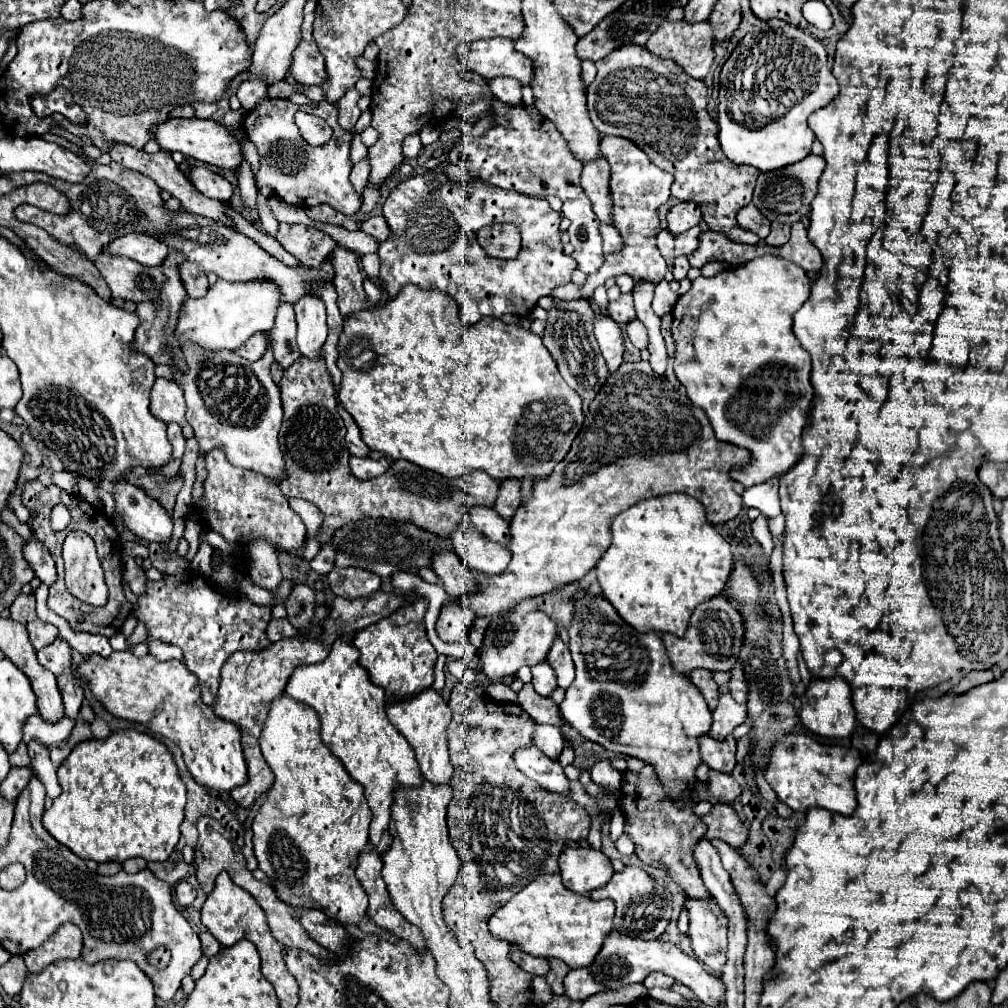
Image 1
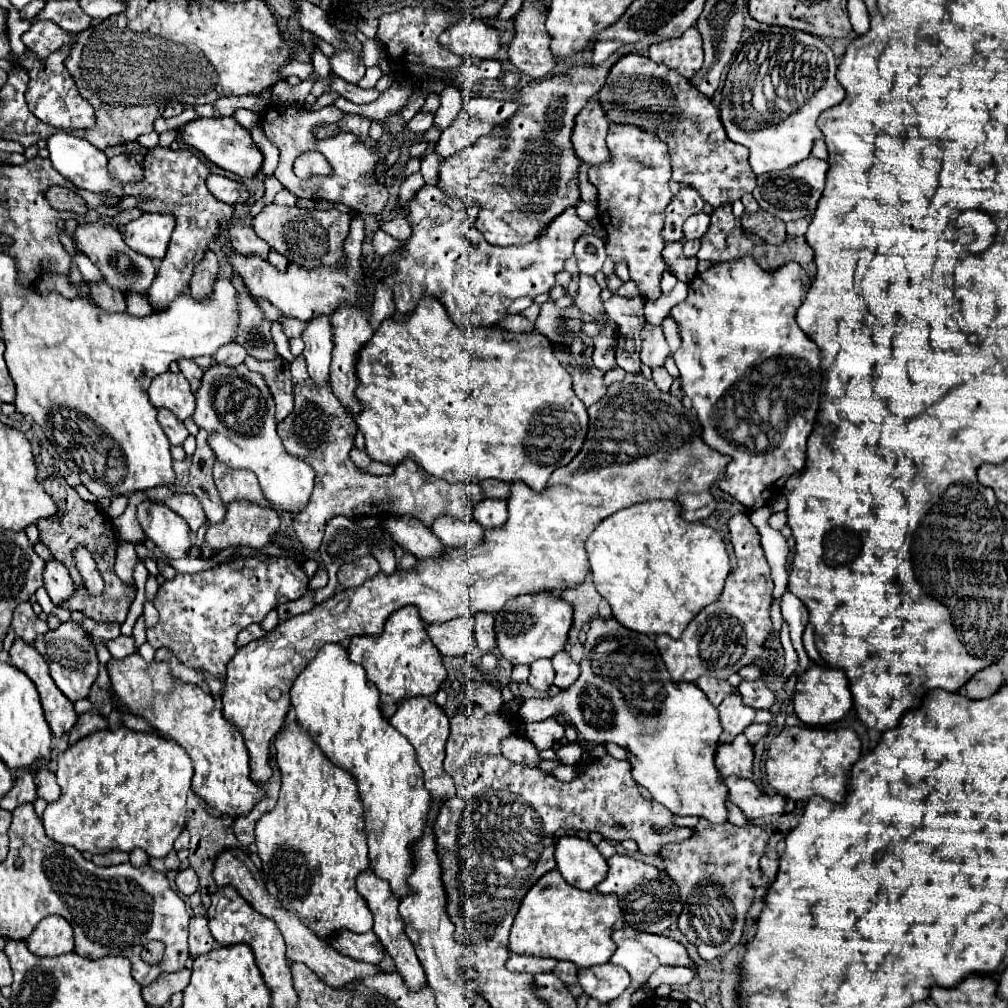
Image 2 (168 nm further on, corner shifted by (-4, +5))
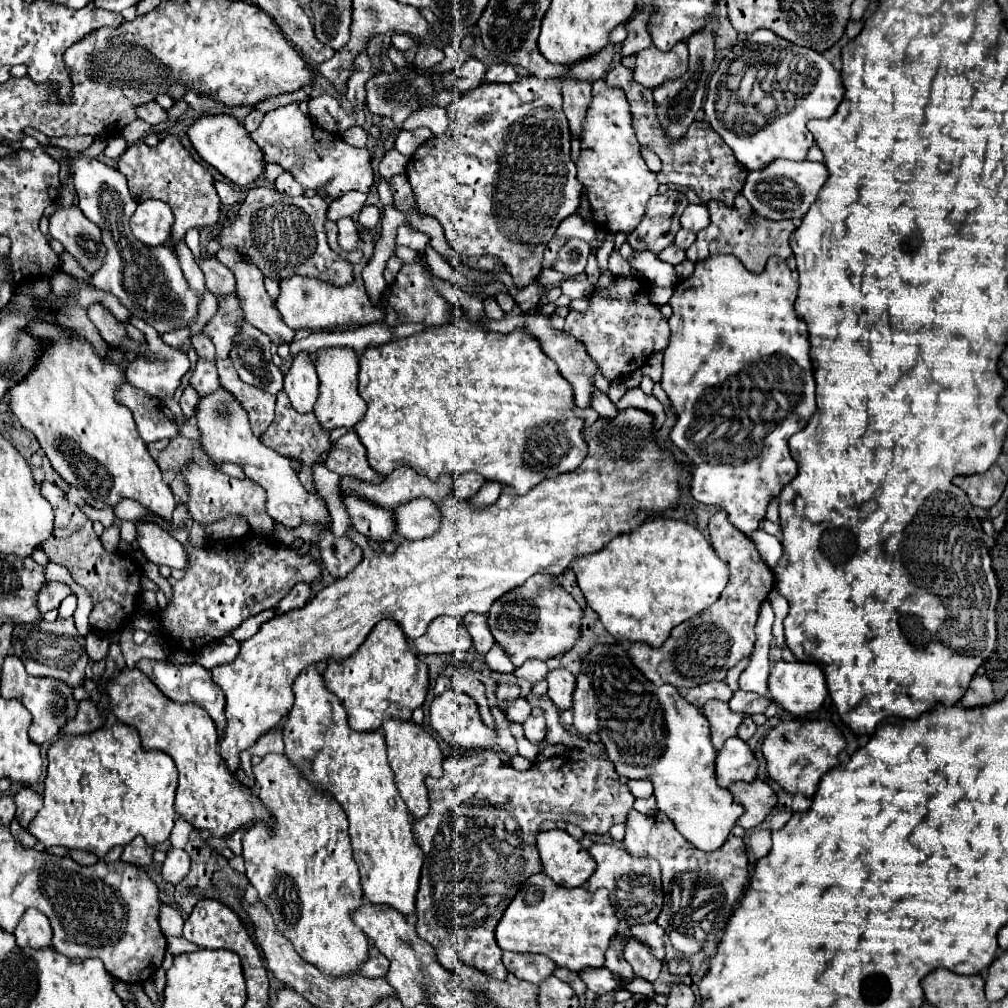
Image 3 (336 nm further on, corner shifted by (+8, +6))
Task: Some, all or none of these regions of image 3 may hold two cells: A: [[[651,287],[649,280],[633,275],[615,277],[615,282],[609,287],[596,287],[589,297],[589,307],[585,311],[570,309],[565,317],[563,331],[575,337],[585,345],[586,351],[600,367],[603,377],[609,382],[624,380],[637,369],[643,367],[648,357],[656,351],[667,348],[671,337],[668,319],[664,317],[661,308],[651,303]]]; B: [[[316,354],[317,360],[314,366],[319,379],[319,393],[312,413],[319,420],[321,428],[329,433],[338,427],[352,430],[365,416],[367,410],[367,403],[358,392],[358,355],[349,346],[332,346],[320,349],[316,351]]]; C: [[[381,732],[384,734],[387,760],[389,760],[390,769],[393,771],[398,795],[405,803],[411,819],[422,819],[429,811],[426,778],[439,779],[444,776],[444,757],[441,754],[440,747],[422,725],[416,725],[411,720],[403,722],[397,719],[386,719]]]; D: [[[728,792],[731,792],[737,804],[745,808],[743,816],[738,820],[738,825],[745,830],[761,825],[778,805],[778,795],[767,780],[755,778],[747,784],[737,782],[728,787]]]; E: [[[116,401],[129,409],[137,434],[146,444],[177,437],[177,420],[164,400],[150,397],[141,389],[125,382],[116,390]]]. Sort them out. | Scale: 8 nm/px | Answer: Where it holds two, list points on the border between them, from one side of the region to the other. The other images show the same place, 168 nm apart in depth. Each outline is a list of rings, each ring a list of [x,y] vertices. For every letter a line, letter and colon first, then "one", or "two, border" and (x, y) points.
A: one
B: one
C: one
D: one
E: one

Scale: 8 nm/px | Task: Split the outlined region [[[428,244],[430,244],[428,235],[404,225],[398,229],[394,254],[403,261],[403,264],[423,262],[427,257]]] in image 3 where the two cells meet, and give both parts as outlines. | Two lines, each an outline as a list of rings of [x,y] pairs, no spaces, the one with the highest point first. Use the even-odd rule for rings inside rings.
[[[408,225],[399,227],[396,235],[396,246],[407,246],[425,258],[427,257],[428,244],[430,244],[430,238],[425,233],[415,231]]]
[[[396,246],[394,254],[396,257],[399,257],[401,261],[403,261],[403,264],[411,264],[424,261],[422,254],[413,251],[413,249],[409,249],[407,246]]]

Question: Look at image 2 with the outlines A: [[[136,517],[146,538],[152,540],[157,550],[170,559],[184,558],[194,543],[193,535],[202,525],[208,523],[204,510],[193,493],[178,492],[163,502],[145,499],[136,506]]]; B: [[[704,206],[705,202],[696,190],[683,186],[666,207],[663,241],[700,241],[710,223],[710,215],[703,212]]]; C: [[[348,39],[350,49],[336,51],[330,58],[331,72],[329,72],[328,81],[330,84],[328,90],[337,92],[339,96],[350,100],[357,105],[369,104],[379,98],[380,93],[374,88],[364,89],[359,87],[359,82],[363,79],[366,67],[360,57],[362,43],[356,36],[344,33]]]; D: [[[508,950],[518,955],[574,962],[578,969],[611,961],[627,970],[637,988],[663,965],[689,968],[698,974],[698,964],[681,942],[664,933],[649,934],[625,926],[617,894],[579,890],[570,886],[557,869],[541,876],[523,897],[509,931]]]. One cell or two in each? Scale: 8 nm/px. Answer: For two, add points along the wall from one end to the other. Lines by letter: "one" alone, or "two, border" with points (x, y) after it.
A: two, border (161, 502), (176, 512), (193, 534)
B: two, border (702, 212), (693, 213), (682, 224), (683, 240)
C: two, border (331, 71), (342, 79), (358, 85)
D: two, border (625, 926), (617, 929), (611, 935), (615, 949), (610, 956), (610, 960)

